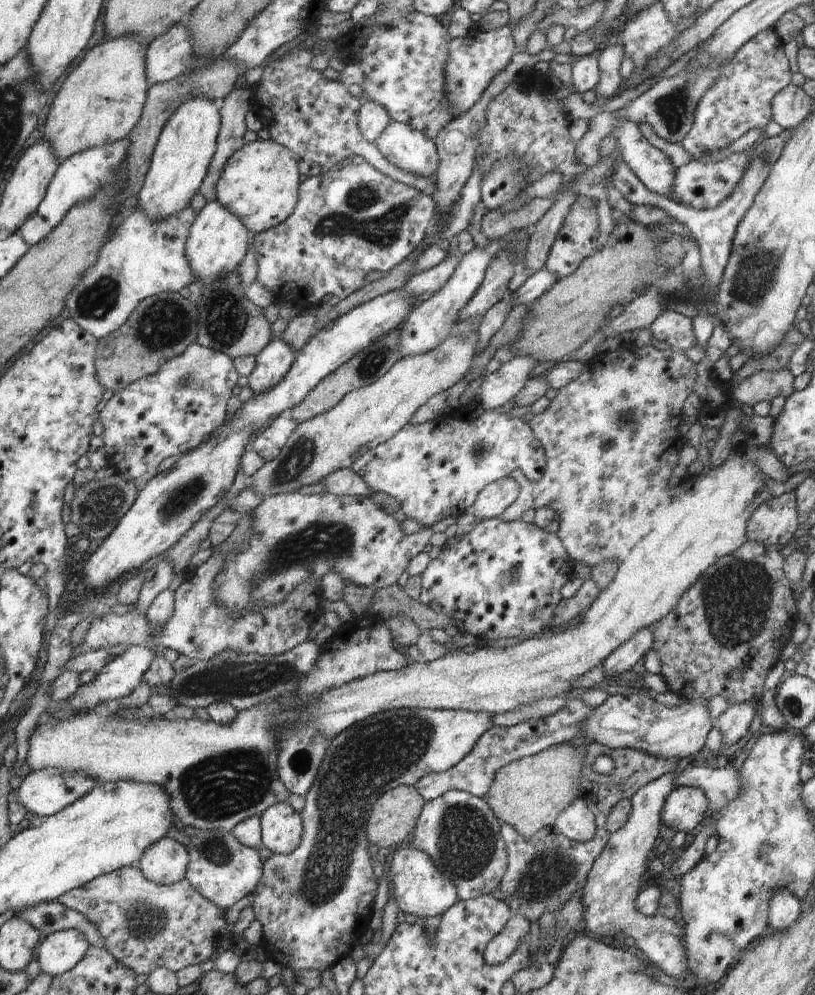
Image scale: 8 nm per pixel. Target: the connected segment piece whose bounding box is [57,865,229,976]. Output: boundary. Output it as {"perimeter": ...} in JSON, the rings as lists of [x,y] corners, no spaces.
{"perimeter":[[[132,865],[131,867],[125,866],[115,870],[111,873],[106,873],[105,875],[99,876],[90,882],[84,884],[84,886],[79,886],[78,888],[72,889],[71,891],[65,892],[62,896],[57,898],[57,901],[64,905],[65,907],[71,908],[76,912],[79,912],[88,922],[95,924],[99,935],[102,937],[104,948],[120,963],[126,968],[135,972],[136,976],[140,974],[150,974],[154,969],[164,967],[173,973],[182,970],[190,965],[199,965],[204,960],[208,960],[214,952],[216,952],[216,946],[218,946],[218,940],[222,936],[227,927],[229,927],[228,922],[225,917],[225,912],[216,906],[213,902],[210,902],[205,896],[197,891],[185,878],[174,884],[161,885],[148,880],[144,873],[141,871],[138,865]]]}

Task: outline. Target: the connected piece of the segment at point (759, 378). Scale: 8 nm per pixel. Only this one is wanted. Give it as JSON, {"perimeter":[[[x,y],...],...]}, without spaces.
{"perimeter":[[[788,369],[759,371],[736,388],[728,386],[725,392],[730,395],[730,398],[753,407],[762,400],[772,400],[776,396],[787,399],[794,392],[792,387],[794,378],[795,376]]]}

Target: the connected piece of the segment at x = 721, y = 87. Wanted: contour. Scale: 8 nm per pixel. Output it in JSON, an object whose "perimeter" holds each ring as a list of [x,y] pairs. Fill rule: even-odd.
{"perimeter":[[[772,28],[760,31],[747,40],[734,56],[719,70],[720,74],[698,101],[689,133],[682,139],[682,148],[693,158],[702,158],[704,152],[726,148],[748,130],[766,128],[771,121],[773,96],[791,84],[793,75],[784,53],[784,43]]]}

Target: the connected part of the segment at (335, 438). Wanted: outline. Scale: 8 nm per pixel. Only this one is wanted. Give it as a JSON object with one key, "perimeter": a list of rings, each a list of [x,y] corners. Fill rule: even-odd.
{"perimeter":[[[477,330],[468,337],[452,337],[444,339],[434,350],[430,352],[404,357],[398,360],[384,376],[375,380],[372,384],[353,390],[343,396],[343,399],[328,412],[298,423],[292,436],[288,438],[286,446],[274,460],[264,463],[249,479],[250,488],[263,499],[277,494],[294,493],[302,486],[310,486],[323,481],[329,474],[340,469],[350,469],[355,460],[361,457],[367,450],[381,445],[390,440],[406,424],[411,422],[411,416],[427,400],[436,396],[439,392],[446,391],[454,386],[469,372],[473,366],[475,348],[477,347]]]}

